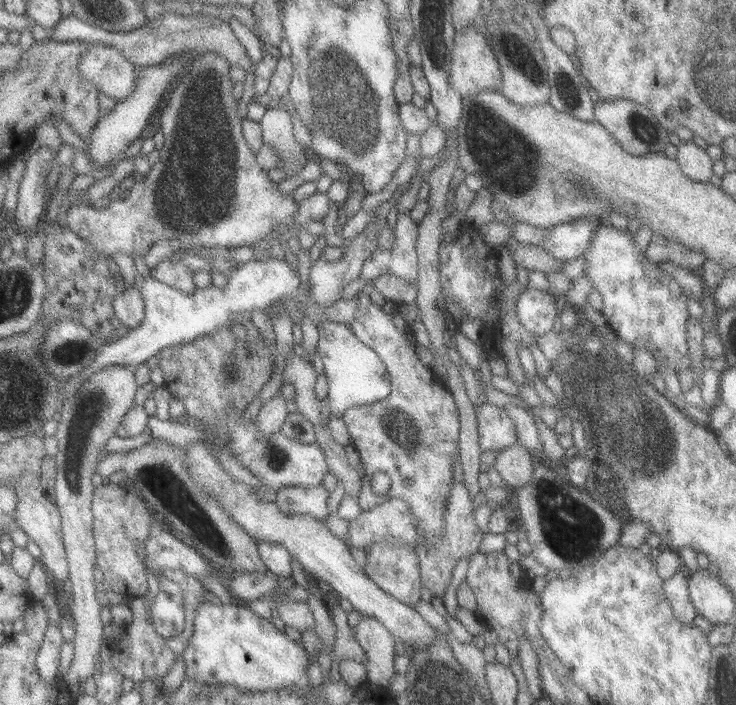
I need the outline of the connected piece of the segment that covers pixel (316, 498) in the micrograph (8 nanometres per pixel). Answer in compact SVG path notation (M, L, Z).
M323 485L313 487L285 487L272 493L275 506L286 515L306 514L323 520L329 515L326 500L328 492Z

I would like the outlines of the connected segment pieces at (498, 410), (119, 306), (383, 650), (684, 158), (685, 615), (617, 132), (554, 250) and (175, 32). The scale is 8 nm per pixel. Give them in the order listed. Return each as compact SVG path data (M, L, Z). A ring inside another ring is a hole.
M485 402L477 406L476 410L477 441L482 452L496 451L517 444L513 426L502 407Z
M136 276L133 285L128 290L123 289L112 300L115 317L128 330L137 327L144 316L145 304L141 301L141 295L139 295L139 289L137 289L139 282L141 280Z
M360 615L355 630L355 640L366 655L364 664L367 682L375 687L386 689L394 674L393 648L396 640L389 631L374 618Z
M680 141L676 146L674 159L679 170L693 182L708 182L713 174L711 171L713 160L692 141Z
M677 572L662 582L665 599L669 603L672 615L685 625L691 625L698 614L691 606L687 591L687 575Z
M600 101L593 105L592 121L602 126L615 142L627 154L645 155L649 150L637 136L633 136L633 128L629 118L635 114L647 114L646 107L629 101Z
M588 217L558 224L546 229L544 237L536 244L555 260L565 262L582 256L589 244L598 222L589 222Z
M213 10L208 12L177 16L176 14L162 14L148 20L147 24L123 33L103 30L101 27L91 26L82 19L67 15L50 30L49 39L55 42L85 42L110 46L119 51L131 64L151 66L159 64L163 59L176 52L195 50L197 53L211 52L218 54L229 67L242 68L246 73L253 68L243 46L229 29L228 23L221 21Z

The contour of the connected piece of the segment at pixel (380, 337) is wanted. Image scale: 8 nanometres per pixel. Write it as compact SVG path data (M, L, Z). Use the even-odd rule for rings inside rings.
M360 291L355 295L355 314L347 326L351 334L365 347L377 354L379 361L384 365L390 380L390 391L384 402L369 403L366 405L348 408L340 417L355 452L362 462L360 467L365 477L361 483L361 492L358 494L360 510L369 510L385 499L398 498L407 506L408 512L414 518L421 530L422 543L430 545L440 539L442 533L442 510L453 480L452 466L458 452L459 418L452 394L446 389L443 381L433 370L425 368L415 354L415 342L406 332L397 330L382 308L370 302L368 291ZM383 472L389 478L389 488L384 495L376 495L371 491L372 474Z

